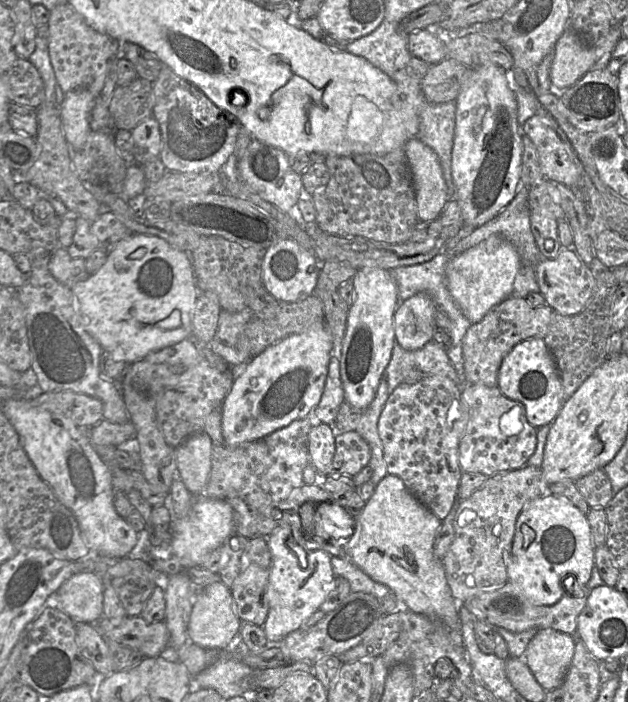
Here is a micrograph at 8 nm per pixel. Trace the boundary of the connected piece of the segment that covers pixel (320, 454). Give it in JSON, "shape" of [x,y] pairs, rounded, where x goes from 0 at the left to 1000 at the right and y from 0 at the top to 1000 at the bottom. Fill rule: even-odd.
{"shape":[[[492,595],[495,611],[490,620],[490,648],[494,661],[500,664],[510,679],[522,674],[533,647],[535,615],[529,607]]]}

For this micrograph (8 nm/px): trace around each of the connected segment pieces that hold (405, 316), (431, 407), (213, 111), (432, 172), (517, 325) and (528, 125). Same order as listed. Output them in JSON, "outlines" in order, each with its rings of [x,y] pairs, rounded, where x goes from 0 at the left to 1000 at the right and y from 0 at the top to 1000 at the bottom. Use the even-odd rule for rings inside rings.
{"outlines":[[[[664,417],[637,430],[627,446],[629,486],[646,499],[664,499],[686,486],[694,449],[702,443],[678,417]]],[[[697,533],[634,548],[604,594],[602,615],[616,672],[637,679],[650,698],[702,742],[728,711],[736,678],[731,631],[744,594],[736,554],[713,537]]],[[[258,93],[250,113],[242,118],[242,131],[242,167],[250,171],[256,189],[253,226],[263,239],[298,246],[347,245],[374,212],[379,188],[385,179],[377,167],[346,152],[320,128],[263,93]]],[[[666,195],[648,199],[645,218],[662,276],[666,311],[675,316],[694,313],[717,283],[697,222]]],[[[809,423],[782,440],[761,460],[752,462],[737,483],[740,546],[791,550],[803,509],[826,487],[847,480],[868,480],[882,442],[873,434],[847,436],[838,425]]],[[[854,161],[830,178],[830,188],[850,204],[866,252],[911,266],[925,252],[914,221],[879,178],[879,172]]]]}

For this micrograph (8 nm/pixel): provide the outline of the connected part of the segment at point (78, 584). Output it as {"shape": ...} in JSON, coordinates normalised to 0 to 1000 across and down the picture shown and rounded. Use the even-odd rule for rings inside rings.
{"shape":[[[134,813],[113,821],[91,845],[91,866],[119,887],[154,887],[164,877],[164,839],[159,821]]]}

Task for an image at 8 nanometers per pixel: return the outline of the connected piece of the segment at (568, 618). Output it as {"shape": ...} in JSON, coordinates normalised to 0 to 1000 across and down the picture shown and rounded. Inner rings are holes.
{"shape":[[[911,821],[895,825],[895,835],[898,840],[895,850],[877,863],[850,862],[812,829],[793,839],[761,845],[740,855],[737,860],[758,883],[769,885],[783,893],[799,893],[818,902],[841,896],[879,895],[895,902],[914,905],[919,897],[919,880],[933,863],[939,840],[936,835],[922,833]]]}

